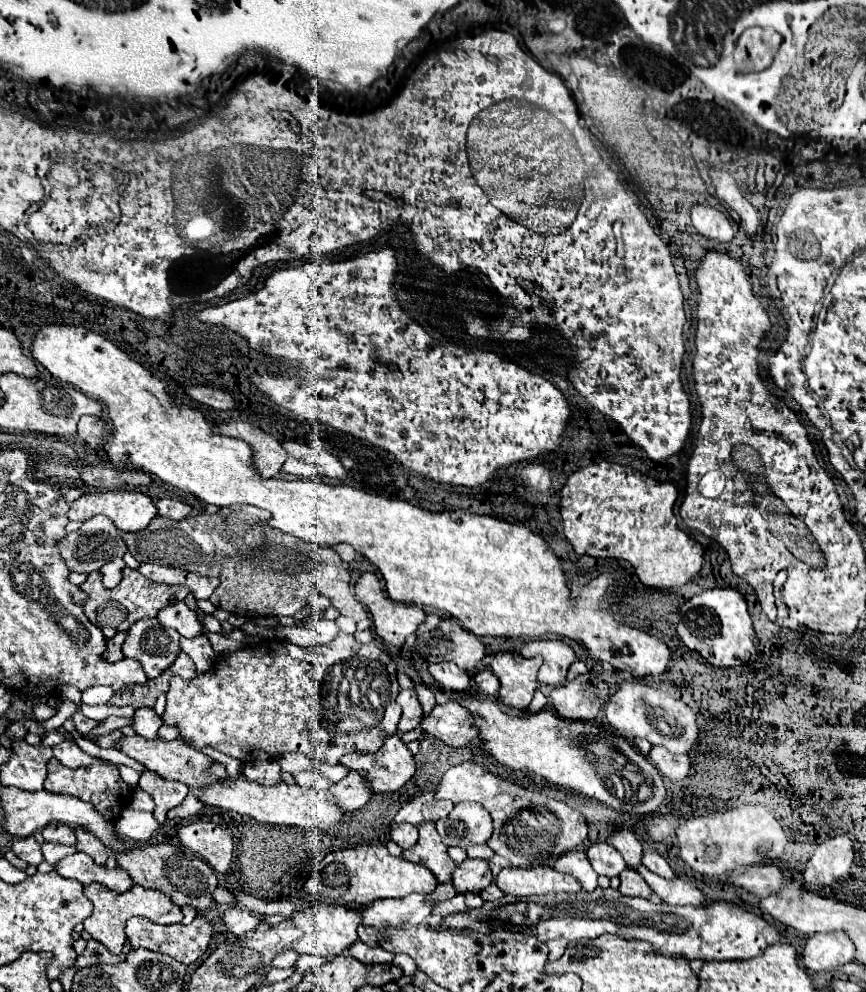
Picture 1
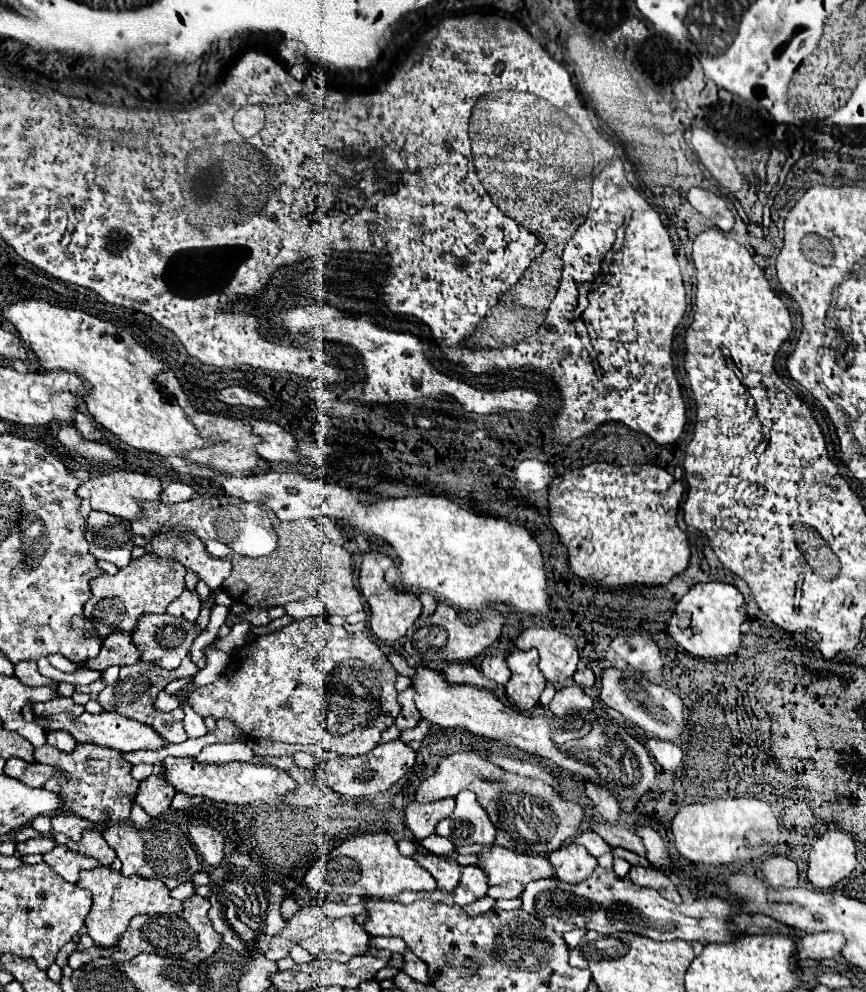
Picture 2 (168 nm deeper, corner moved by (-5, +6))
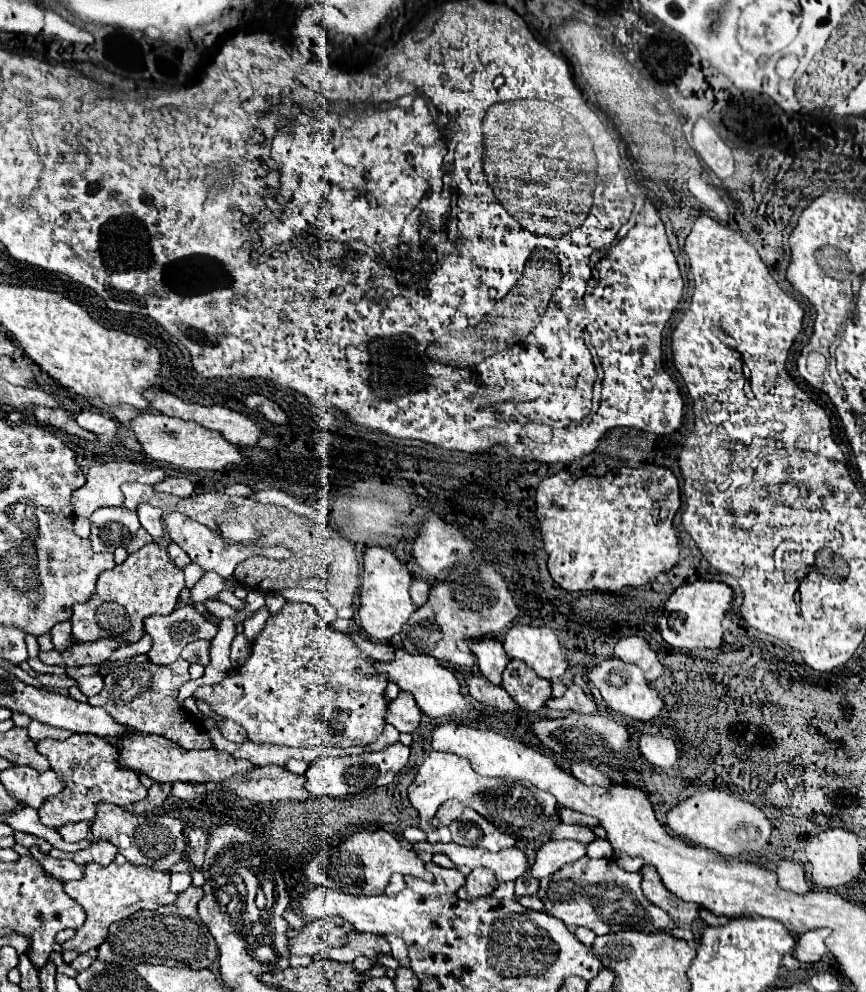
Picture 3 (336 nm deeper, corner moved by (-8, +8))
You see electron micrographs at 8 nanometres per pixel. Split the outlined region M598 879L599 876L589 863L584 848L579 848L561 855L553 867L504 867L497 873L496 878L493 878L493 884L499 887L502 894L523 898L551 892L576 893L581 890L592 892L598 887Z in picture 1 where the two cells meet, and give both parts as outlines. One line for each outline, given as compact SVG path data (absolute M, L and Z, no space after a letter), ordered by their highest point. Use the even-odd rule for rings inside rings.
M584 848L567 851L556 861L553 869L560 873L572 875L580 882L583 891L592 892L598 887L599 876L594 871L592 864L589 863Z
M513 867L501 869L493 884L502 894L516 898L532 897L547 893L576 893L583 890L579 881L572 875L555 871L553 867Z

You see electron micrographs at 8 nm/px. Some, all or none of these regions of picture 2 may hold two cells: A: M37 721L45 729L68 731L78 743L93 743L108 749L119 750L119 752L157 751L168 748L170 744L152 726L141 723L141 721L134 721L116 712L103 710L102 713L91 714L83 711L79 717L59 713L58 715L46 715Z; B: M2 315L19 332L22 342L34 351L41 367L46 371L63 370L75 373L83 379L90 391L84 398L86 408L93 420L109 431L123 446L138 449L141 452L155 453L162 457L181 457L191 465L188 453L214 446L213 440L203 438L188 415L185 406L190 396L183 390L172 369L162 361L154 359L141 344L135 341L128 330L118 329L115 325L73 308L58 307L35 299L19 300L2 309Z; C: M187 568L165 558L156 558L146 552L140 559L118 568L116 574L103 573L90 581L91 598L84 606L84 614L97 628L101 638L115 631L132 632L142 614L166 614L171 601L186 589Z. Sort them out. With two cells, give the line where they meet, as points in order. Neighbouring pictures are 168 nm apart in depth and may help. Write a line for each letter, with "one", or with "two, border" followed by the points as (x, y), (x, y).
A: one
B: one
C: one

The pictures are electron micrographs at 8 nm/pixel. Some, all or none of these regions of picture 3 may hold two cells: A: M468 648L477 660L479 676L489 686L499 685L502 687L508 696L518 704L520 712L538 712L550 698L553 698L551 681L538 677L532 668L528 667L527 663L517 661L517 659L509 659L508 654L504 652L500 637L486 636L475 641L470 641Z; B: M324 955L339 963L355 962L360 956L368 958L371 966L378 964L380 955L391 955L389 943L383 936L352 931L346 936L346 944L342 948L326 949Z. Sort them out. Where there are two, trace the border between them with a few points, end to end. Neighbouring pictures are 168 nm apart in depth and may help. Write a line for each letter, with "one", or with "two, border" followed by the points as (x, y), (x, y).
A: two, border (511, 659), (503, 668), (499, 685)
B: one

